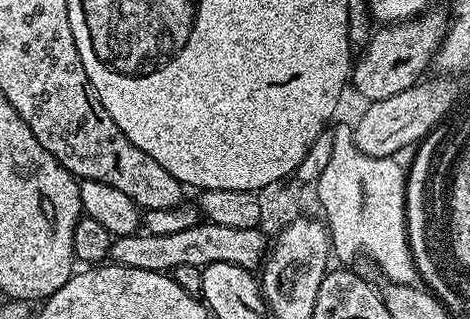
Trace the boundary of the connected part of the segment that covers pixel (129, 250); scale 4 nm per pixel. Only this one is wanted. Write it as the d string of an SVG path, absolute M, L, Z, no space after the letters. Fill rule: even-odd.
M200 220L193 228L169 232L165 236L136 232L115 238L109 258L116 266L145 268L149 272L173 272L177 264L193 264L200 268L209 264L237 264L255 272L262 267L269 250L269 238L267 242L261 231L259 228L228 228L225 224Z

